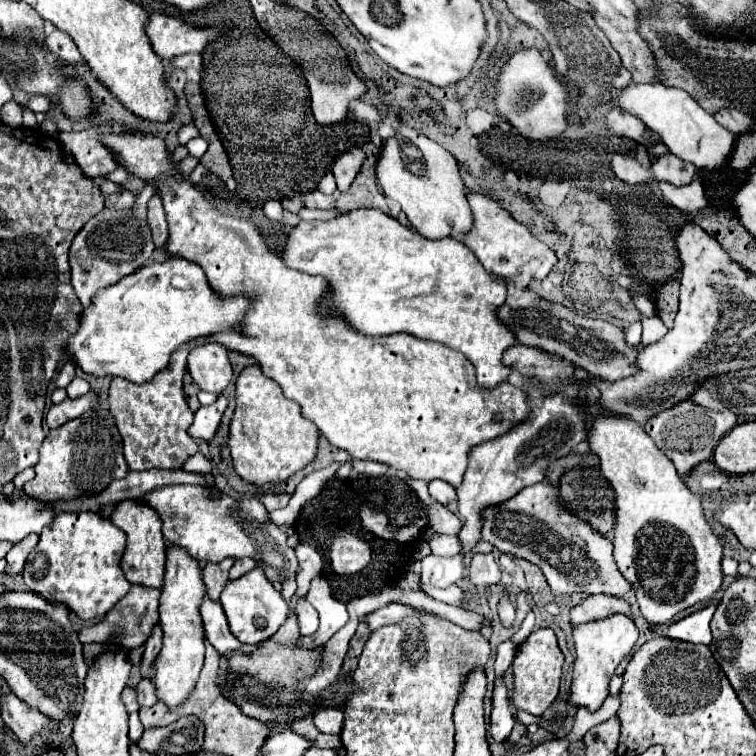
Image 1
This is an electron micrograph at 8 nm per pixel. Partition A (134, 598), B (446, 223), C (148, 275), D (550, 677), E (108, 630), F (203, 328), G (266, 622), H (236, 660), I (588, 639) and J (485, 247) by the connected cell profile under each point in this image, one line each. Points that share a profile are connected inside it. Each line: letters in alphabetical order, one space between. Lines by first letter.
A E
B
C F
D
G
H
I
J

